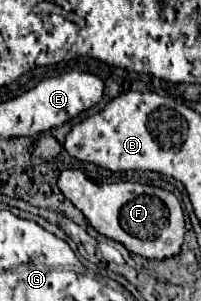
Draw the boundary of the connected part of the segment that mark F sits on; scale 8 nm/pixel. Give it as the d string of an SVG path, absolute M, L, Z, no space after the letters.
M67 169L59 175L59 189L89 219L97 233L123 243L131 253L147 259L167 259L181 251L185 219L181 205L171 191L123 181L93 183L85 177L85 173L75 169Z

